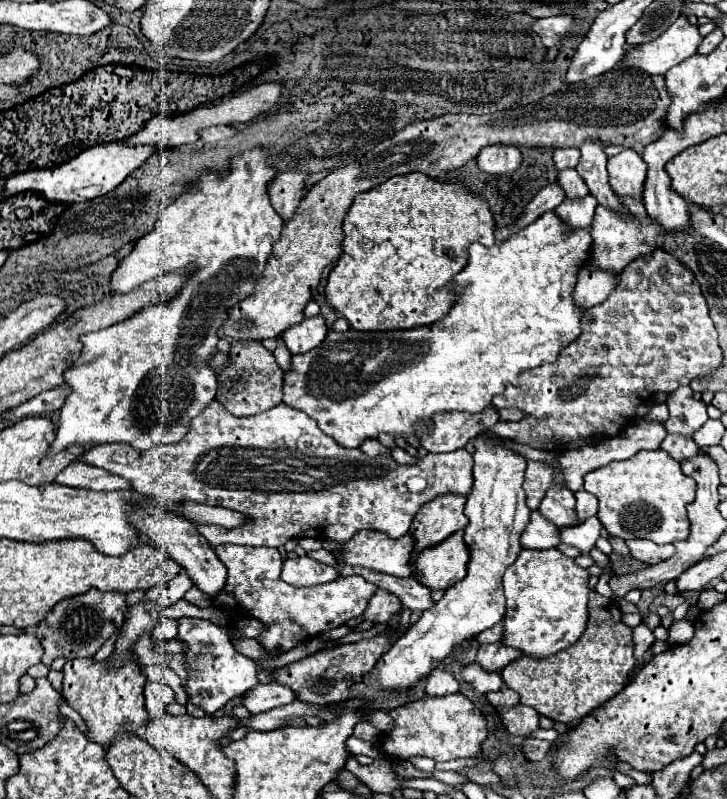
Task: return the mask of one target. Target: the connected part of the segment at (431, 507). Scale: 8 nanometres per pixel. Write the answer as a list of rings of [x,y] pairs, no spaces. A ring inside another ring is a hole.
[[[446,494],[418,510],[418,516],[414,516],[410,526],[410,536],[414,538],[412,560],[416,560],[418,552],[424,552],[426,548],[446,540],[450,534],[466,528],[468,518],[464,516],[464,502],[464,496]]]

